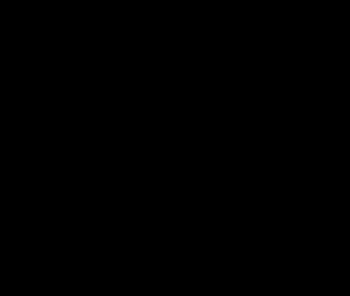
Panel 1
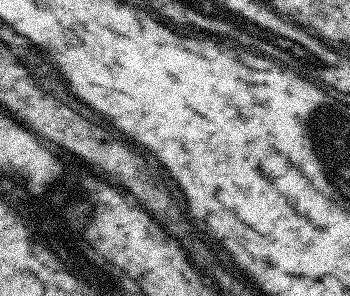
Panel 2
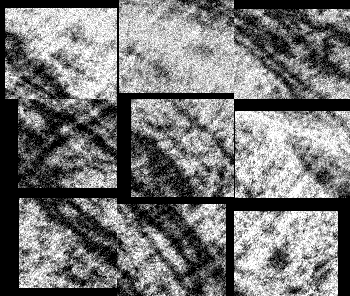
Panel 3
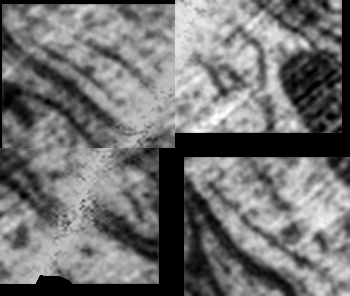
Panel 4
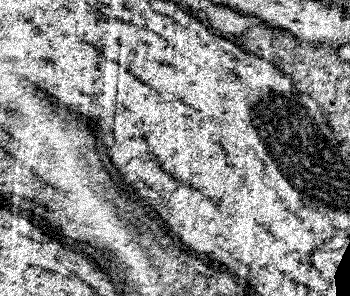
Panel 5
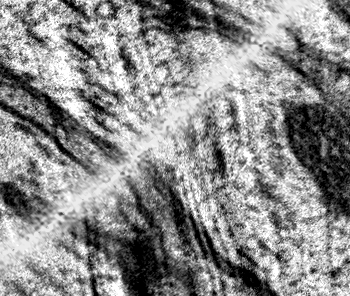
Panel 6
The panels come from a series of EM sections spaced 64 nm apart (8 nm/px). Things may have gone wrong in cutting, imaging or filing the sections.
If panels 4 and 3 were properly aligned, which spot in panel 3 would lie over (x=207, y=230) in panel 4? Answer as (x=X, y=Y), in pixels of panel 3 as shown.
(x=194, y=262)

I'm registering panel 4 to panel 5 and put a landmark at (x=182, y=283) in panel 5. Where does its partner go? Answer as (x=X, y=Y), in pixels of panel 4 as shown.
(x=225, y=277)

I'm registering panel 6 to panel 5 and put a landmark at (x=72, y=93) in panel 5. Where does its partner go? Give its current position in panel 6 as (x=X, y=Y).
(x=104, y=131)

